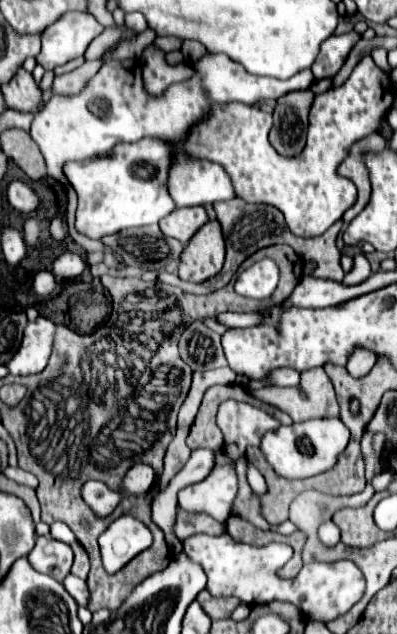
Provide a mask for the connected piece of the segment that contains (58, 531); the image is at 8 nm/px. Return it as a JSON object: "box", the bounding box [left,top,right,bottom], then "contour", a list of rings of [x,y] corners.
{"box":[51,522,77,545],"contour":[[[63,522],[51,524],[51,534],[53,534],[53,538],[57,538],[57,540],[61,540],[61,542],[67,543],[68,545],[73,544],[77,540],[75,534],[71,532],[71,528],[67,524],[63,524]]]}

